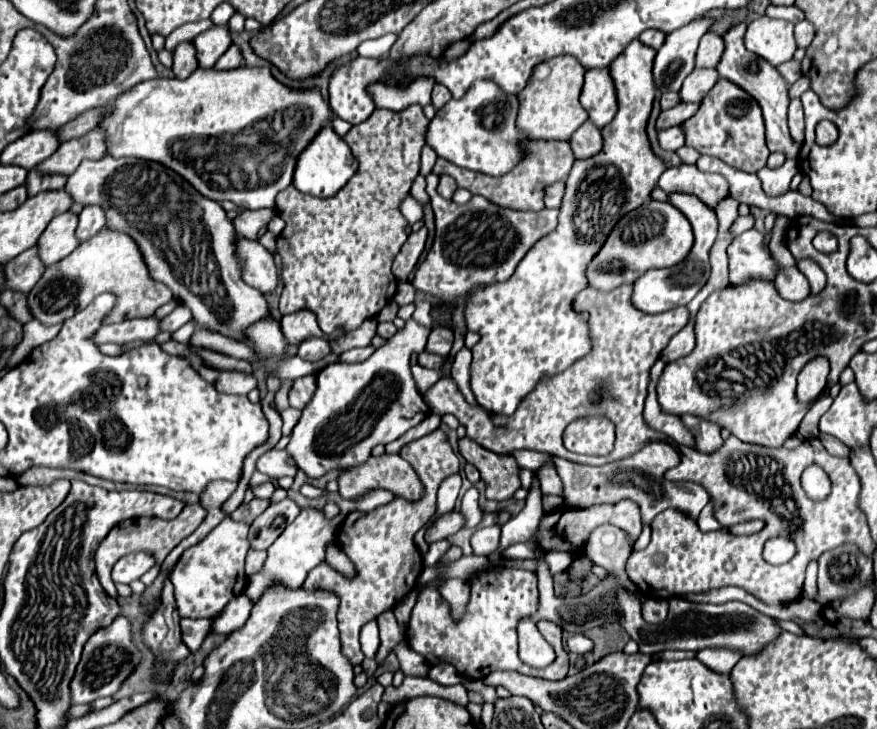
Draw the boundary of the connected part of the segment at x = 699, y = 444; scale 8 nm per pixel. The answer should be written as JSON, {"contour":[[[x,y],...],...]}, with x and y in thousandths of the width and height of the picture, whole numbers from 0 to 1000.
{"contour":[[[780,568],[775,573],[784,584],[784,590],[791,595],[794,617],[798,617],[798,620],[814,620],[826,606],[823,598],[821,598],[821,590],[823,590],[821,582],[803,576],[803,573],[796,573],[796,571],[789,571],[789,568]]]}

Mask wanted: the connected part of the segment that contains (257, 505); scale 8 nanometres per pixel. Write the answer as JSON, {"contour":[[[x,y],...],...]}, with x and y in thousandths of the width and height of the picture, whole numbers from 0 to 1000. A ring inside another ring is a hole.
{"contour":[[[290,683],[290,686],[281,689],[281,691],[274,691],[262,708],[265,708],[267,713],[276,713],[276,716],[287,719],[287,716],[294,711],[294,705],[299,705],[299,700],[308,694],[308,689],[310,689],[308,683],[303,683],[303,686],[294,686],[294,683]]]}

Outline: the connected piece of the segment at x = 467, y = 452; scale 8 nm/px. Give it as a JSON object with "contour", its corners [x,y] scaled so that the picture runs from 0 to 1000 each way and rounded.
{"contour":[[[527,601],[522,609],[529,631],[543,639],[547,656],[554,661],[556,686],[572,689],[586,680],[586,675],[593,669],[593,639],[584,623],[570,626],[556,620],[536,601]]]}

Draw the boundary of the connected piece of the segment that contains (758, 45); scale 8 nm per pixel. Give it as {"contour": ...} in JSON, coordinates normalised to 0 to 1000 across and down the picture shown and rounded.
{"contour":[[[869,22],[853,33],[853,44],[848,52],[848,60],[855,71],[869,77],[878,88],[887,91],[892,85],[903,82],[908,71],[908,55],[905,55],[905,33],[894,27],[883,27],[876,22]]]}

